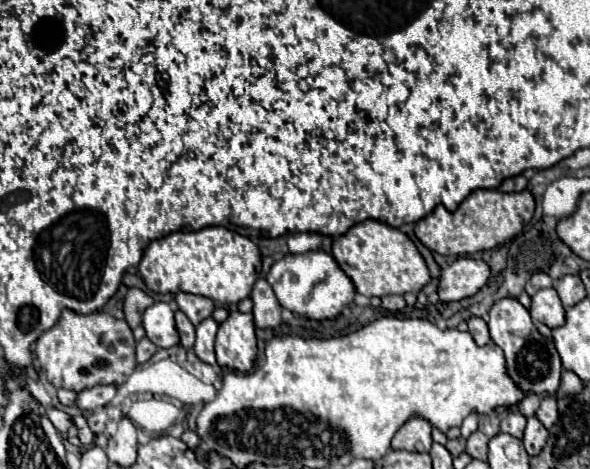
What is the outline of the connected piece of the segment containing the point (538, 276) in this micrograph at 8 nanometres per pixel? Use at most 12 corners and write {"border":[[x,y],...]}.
{"border":[[534,273],[526,285],[532,297],[544,287],[554,281],[546,273]]}

